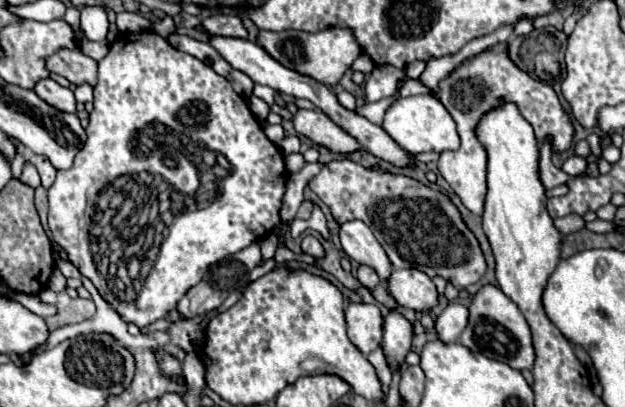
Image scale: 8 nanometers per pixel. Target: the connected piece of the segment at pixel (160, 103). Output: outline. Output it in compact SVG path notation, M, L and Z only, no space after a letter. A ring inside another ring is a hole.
M153 30L151 32L121 34L109 46L109 54L99 62L99 82L95 86L95 102L93 104L95 104L95 110L89 114L87 142L85 142L83 150L75 156L75 162L69 170L57 172L57 178L55 178L53 186L49 188L49 228L53 232L55 242L69 254L69 260L73 262L73 266L77 266L79 272L83 276L87 276L97 286L99 294L121 314L121 318L125 322L133 322L139 328L143 328L145 324L151 324L151 322L163 318L169 310L173 310L177 306L177 302L187 294L187 290L203 278L203 274L207 272L207 268L211 264L247 248L251 242L263 238L265 234L269 234L273 230L273 226L279 222L279 208L281 208L281 198L285 192L285 180L287 180L285 160L283 160L279 148L265 136L257 118L251 114L245 98L233 90L233 86L227 78L219 76L207 62L173 48L167 42L167 38L155 34ZM197 144L203 144L205 148L223 154L227 158L227 162L231 164L229 174L225 178L221 178L221 184L217 186L217 190L219 190L217 194L213 190L209 192L207 188L201 186L201 176L199 176L197 168L193 166L193 162L187 158L187 150L193 150L193 146L197 146ZM95 182L107 184L107 188L99 188L99 196L95 196L95 204L91 204L91 228L87 228L87 232L83 232L81 218L83 218L85 206L87 206L87 190ZM117 268L125 268L129 284L117 284L117 276L115 276Z

